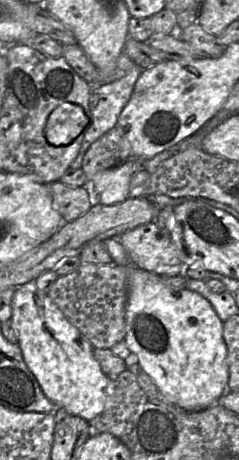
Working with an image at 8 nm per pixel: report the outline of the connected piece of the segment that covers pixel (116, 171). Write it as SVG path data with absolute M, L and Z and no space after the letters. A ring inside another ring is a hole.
M134 159L125 161L124 163L101 172L98 172L94 175L91 182L86 183L85 186L88 188L92 188L99 194L100 204L102 205L113 205L116 203L120 203L125 201L130 197L130 181L134 173L136 172Z

